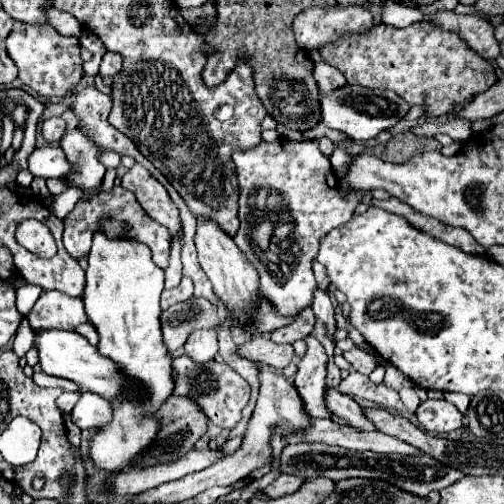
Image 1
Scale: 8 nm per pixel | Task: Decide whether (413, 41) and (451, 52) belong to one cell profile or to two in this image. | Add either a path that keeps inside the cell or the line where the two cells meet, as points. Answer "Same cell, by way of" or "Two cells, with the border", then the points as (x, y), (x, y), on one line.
Same cell, by way of (418, 50)

